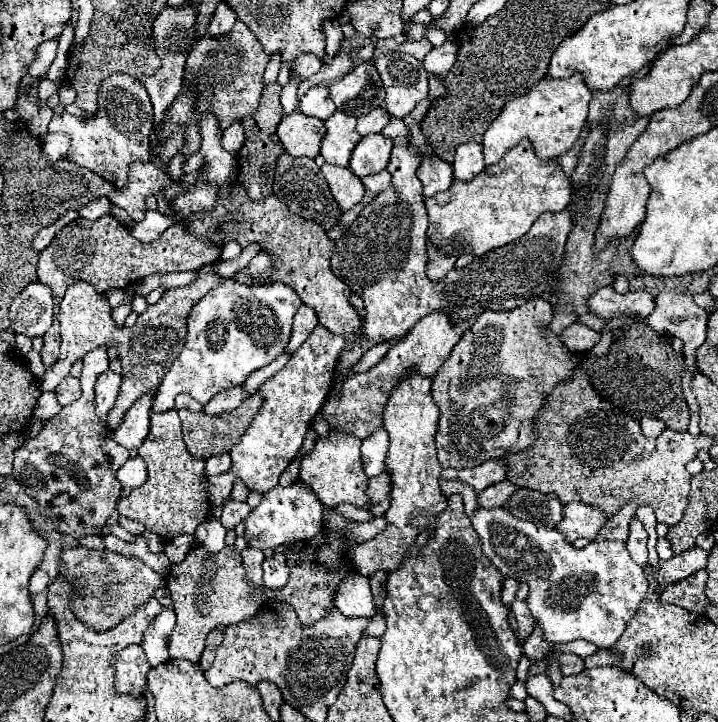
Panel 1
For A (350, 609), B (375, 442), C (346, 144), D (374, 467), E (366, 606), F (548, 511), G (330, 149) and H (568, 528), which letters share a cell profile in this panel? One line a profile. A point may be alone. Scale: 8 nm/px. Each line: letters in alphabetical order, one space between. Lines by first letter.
A E
B D
C G
F
H

